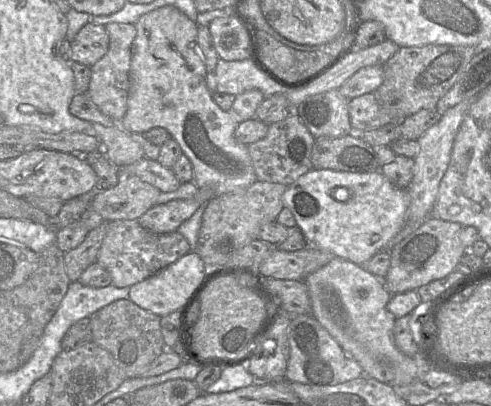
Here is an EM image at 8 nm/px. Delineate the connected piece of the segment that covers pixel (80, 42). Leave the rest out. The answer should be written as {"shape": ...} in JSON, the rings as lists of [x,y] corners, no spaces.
{"shape":[[[89,22],[79,30],[70,44],[71,60],[91,67],[107,53],[109,36],[104,25]]]}

